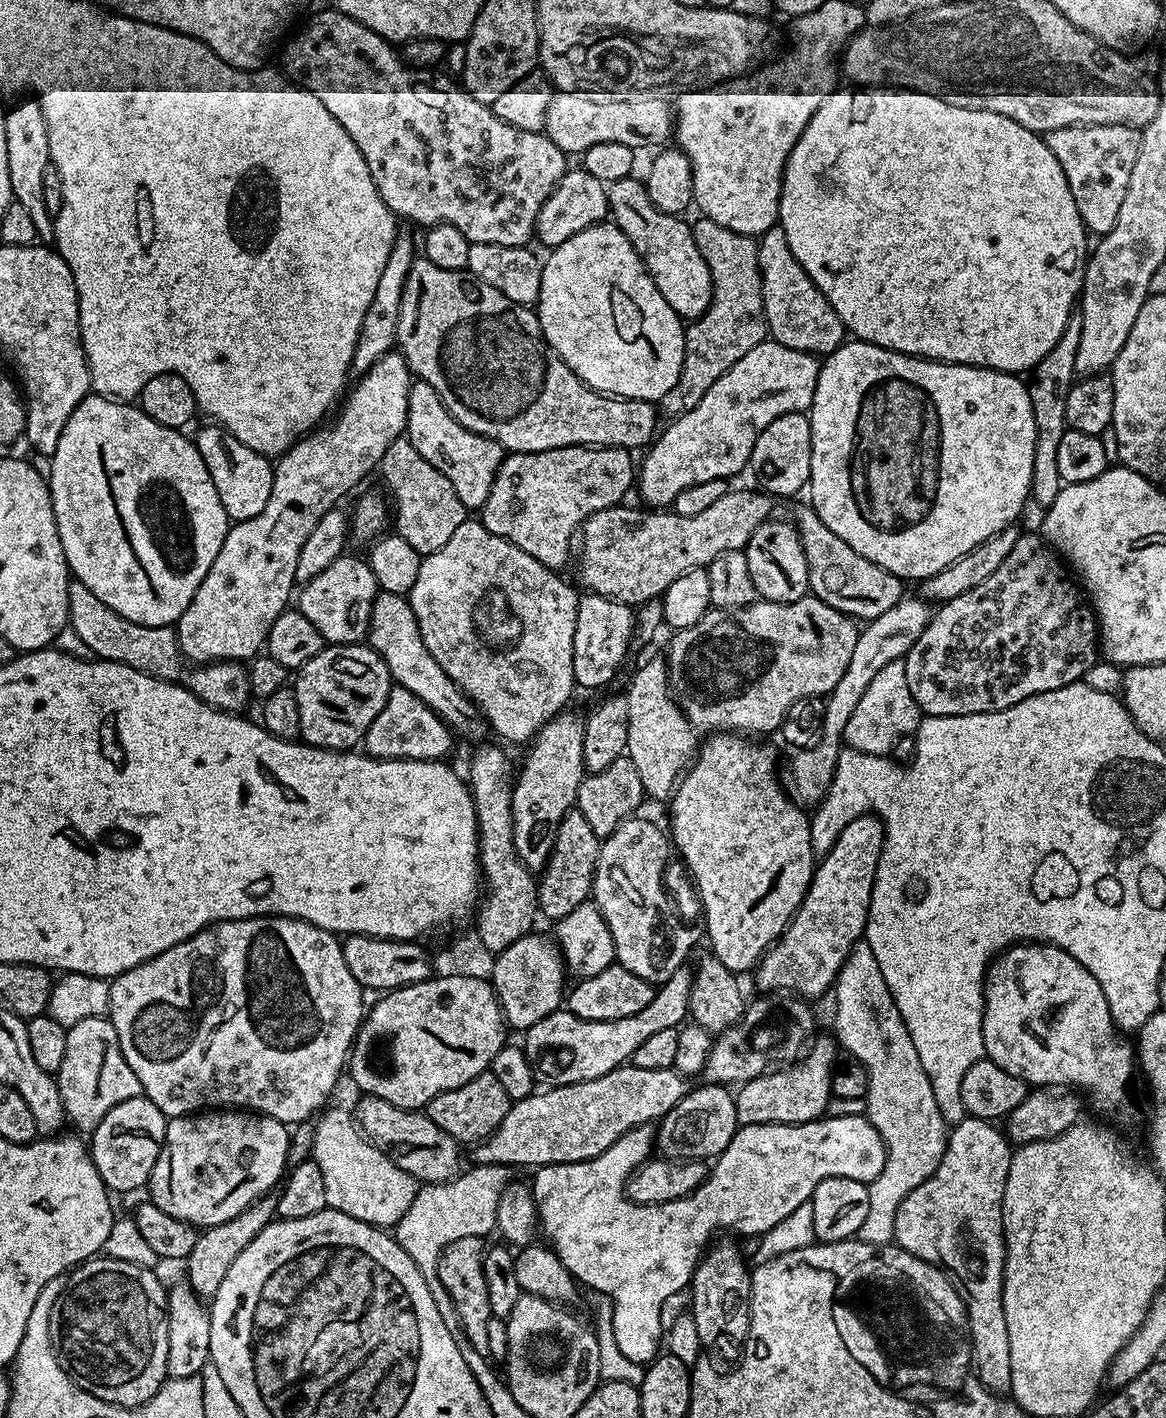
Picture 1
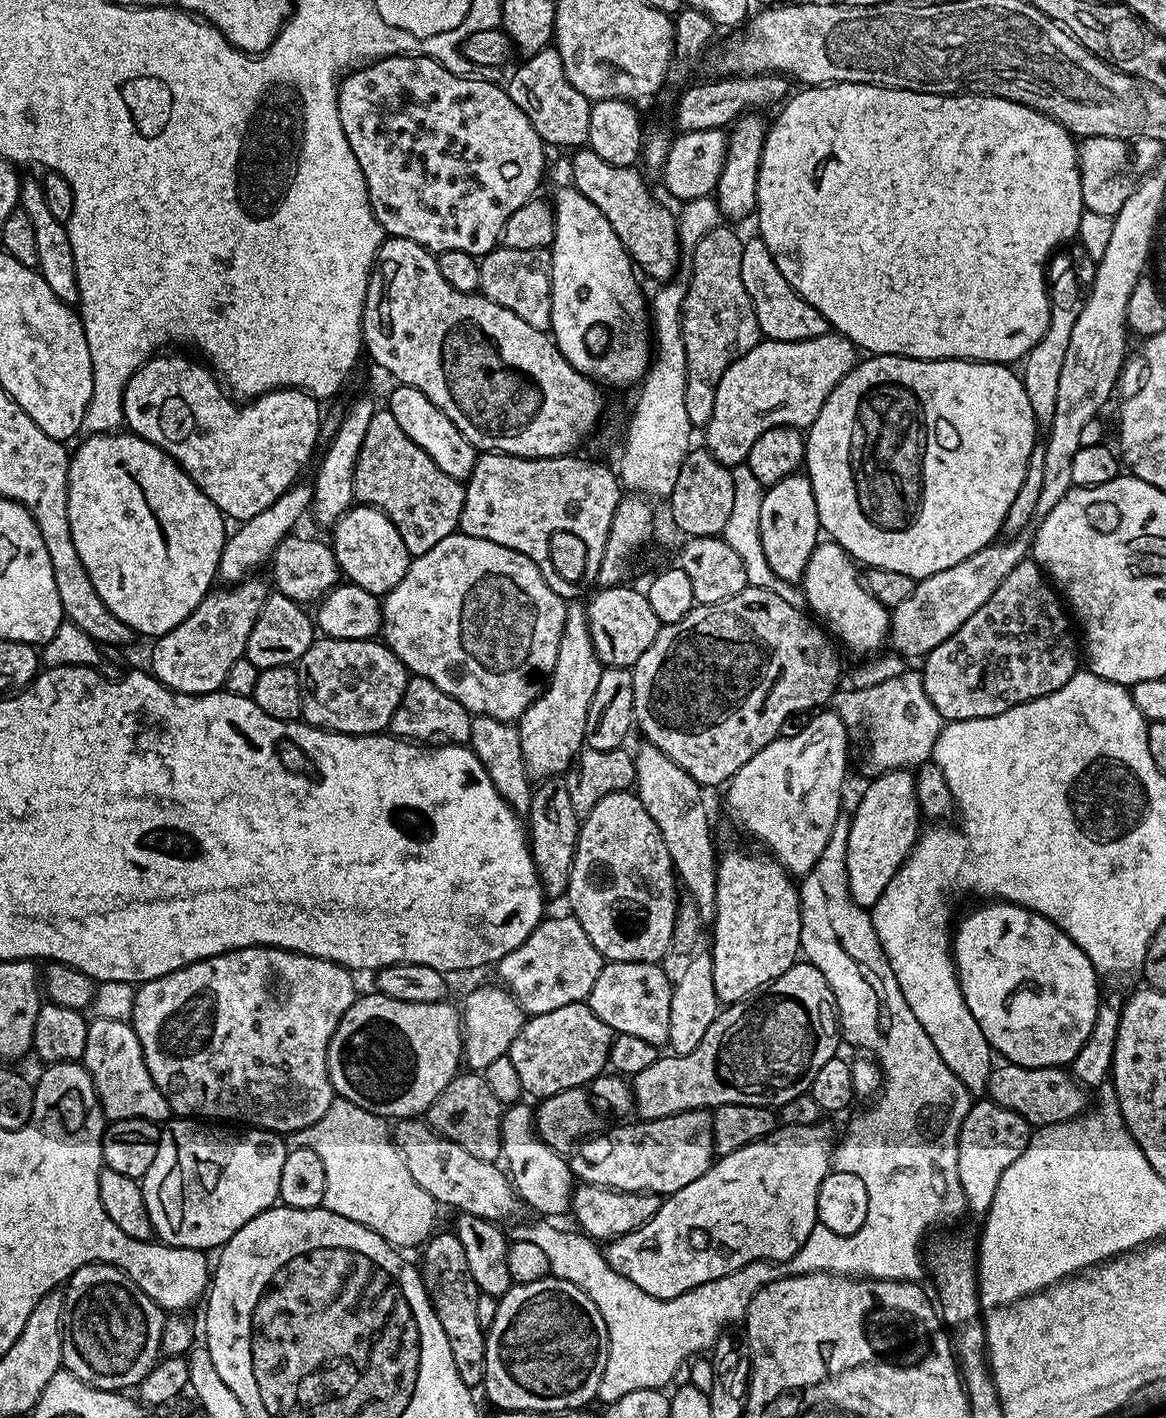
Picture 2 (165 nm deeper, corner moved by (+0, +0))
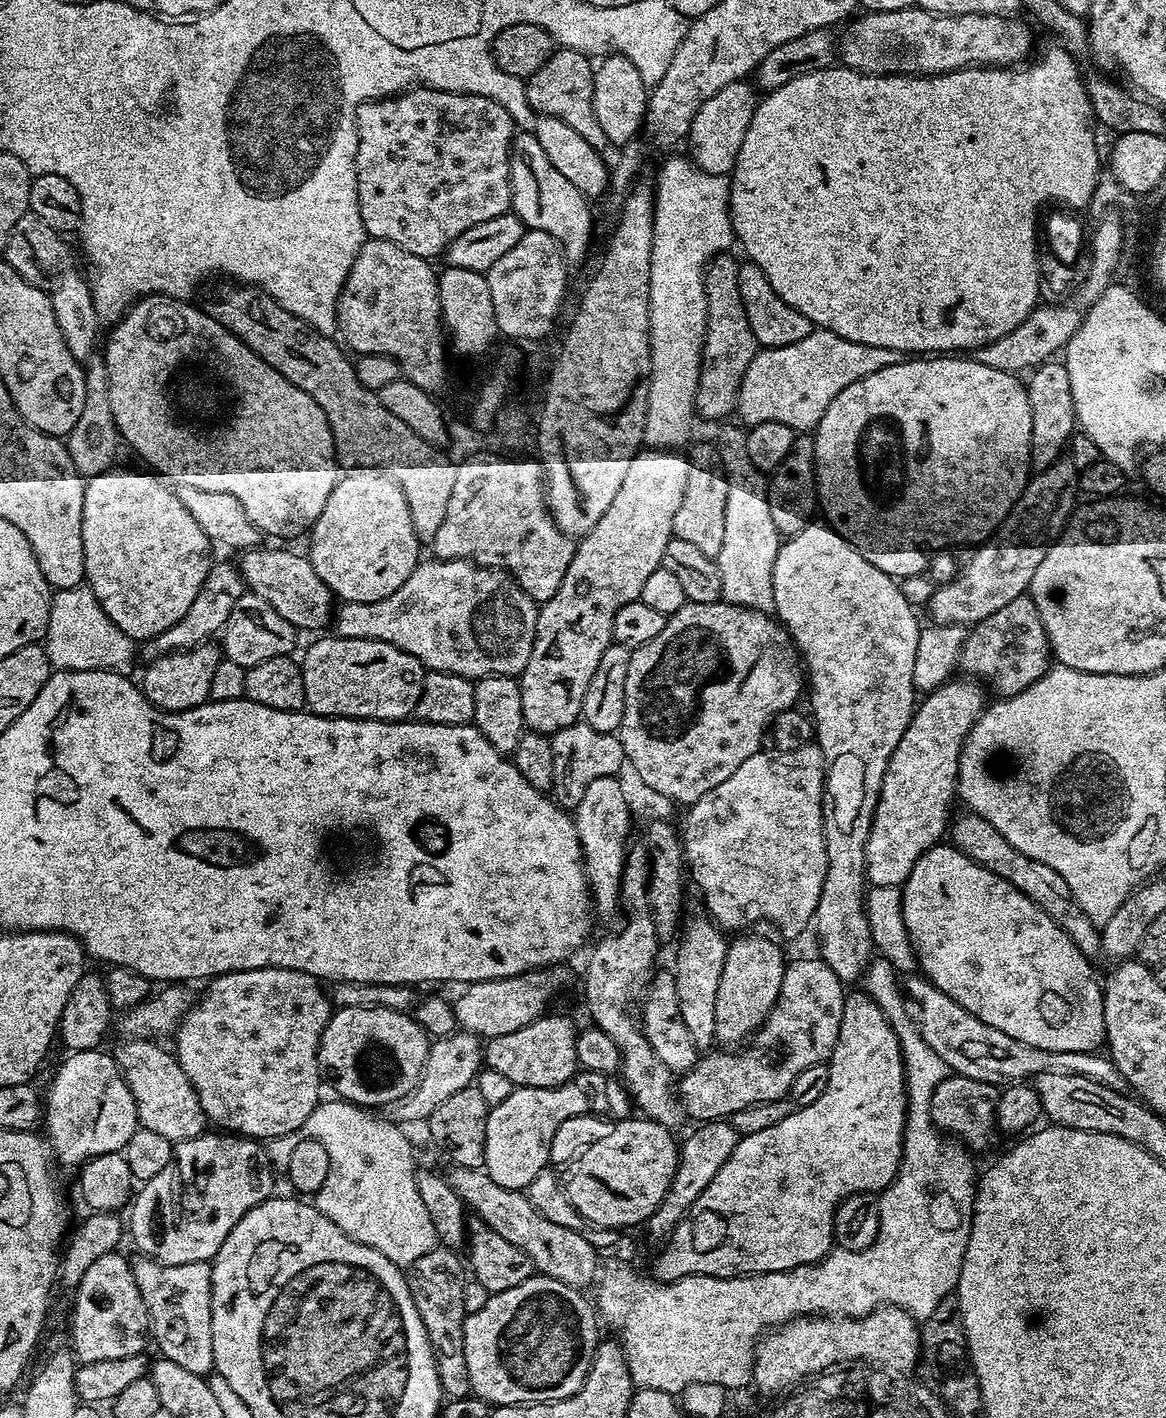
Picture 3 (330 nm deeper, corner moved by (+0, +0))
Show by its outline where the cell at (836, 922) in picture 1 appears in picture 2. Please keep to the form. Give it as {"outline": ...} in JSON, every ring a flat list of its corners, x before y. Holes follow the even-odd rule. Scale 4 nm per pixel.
{"outline":[[903,768,893,772,882,773,875,779,869,779,856,804,856,813,852,816,852,825,846,829,846,878,850,884,850,894,858,906,871,909,882,898,886,886,890,886,890,878,900,873,904,859,912,852,922,831,922,815,918,798,915,794,915,775]]}

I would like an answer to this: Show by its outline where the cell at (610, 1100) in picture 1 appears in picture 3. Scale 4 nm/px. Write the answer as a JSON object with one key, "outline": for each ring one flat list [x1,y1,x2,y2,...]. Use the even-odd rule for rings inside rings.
{"outline":[[796,960,793,964,791,961,785,967,780,993,774,1002,772,1012,751,1037,750,1043,744,1046,749,1048,720,1050,724,1052,709,1051,697,1059,696,1065,690,1071,679,1077,678,1095,680,1103,684,1106,685,1117,692,1119,693,1116,696,1122,722,1120,730,1118,738,1110,746,1110,746,1106,785,1099,790,1086,794,1086,794,1078,798,1078,798,1074,802,1074,806,1066,823,1064,831,1057,838,1042,838,1030,842,1026,845,999,845,985,823,960]]}

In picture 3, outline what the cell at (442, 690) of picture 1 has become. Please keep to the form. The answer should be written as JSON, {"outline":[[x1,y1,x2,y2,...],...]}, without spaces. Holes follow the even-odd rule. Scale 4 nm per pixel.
{"outline":[[257,546,239,553,238,567,240,576,244,579,247,591,252,592,258,598,266,598,286,622,290,622,297,630,304,628,329,627,334,616,334,597,318,578,318,570,314,570,312,561,307,555,296,552,287,552,284,548,264,548]]}

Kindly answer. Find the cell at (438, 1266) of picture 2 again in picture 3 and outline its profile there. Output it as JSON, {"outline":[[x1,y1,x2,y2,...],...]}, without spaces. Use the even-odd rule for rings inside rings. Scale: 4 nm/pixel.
{"outline":[[437,1246,430,1254,422,1254,418,1262,407,1265,406,1275,410,1298,418,1306,418,1318,426,1326,428,1341,436,1359,440,1391,448,1400,460,1400,471,1393,470,1374,466,1370,464,1349,463,1288,466,1281,466,1264,451,1248]]}

